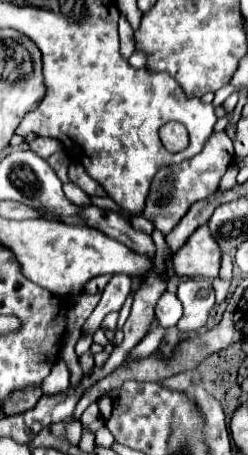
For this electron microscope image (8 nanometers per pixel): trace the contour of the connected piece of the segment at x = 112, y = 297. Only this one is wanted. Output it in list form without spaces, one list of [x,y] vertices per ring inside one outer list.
[[[114,275],[110,279],[110,283],[106,285],[102,299],[98,303],[98,307],[92,311],[92,315],[86,319],[86,323],[82,325],[82,329],[86,329],[86,333],[96,333],[100,329],[102,319],[110,313],[110,311],[120,311],[128,293],[132,289],[132,279],[128,275]]]

